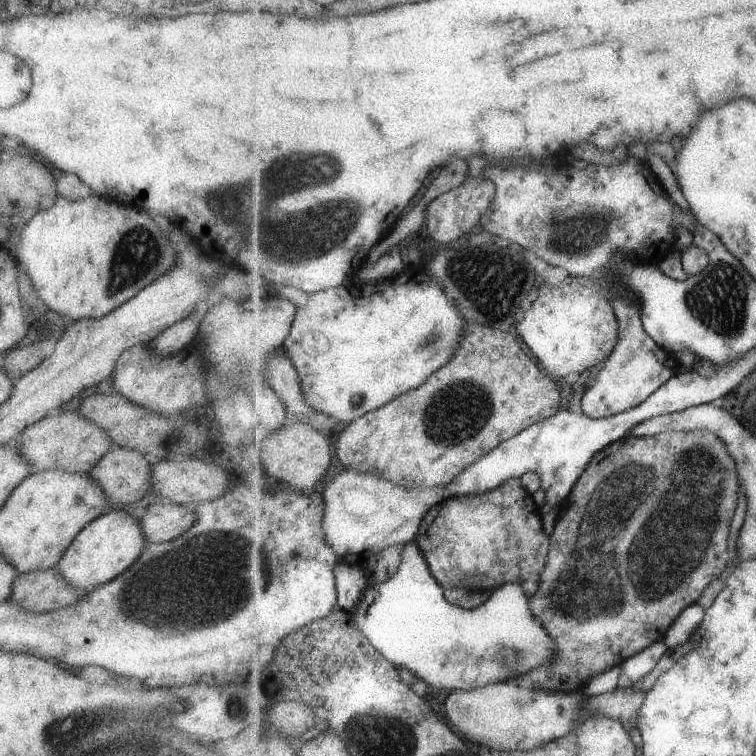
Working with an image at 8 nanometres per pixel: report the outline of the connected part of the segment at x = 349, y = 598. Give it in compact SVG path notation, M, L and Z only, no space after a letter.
M339 562L335 572L338 590L337 606L353 614L367 588L366 569L364 565Z

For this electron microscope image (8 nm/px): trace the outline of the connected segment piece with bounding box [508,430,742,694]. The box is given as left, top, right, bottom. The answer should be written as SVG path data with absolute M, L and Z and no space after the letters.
M707 430L667 431L652 437L625 436L600 450L588 464L587 472L579 479L567 500L557 512L557 524L550 535L552 541L551 552L547 568L543 570L539 590L535 596L531 596L531 610L535 618L543 622L551 638L555 638L554 661L551 666L539 666L530 673L523 674L508 683L515 686L523 686L529 690L557 690L558 692L580 692L585 689L587 682L601 674L605 670L613 668L625 662L628 658L643 652L651 644L665 640L667 631L678 620L679 615L688 606L697 603L706 592L707 586L715 580L727 574L732 556L729 556L729 532L731 532L731 520L737 510L739 489L742 488L739 478L738 462L729 454L727 444Z

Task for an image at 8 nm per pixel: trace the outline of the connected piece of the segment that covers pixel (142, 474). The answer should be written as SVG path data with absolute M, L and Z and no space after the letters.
M119 447L108 450L87 473L99 484L105 500L129 504L150 491L149 470L142 454Z

